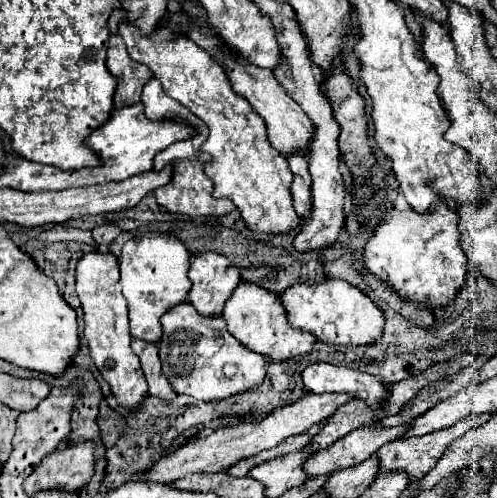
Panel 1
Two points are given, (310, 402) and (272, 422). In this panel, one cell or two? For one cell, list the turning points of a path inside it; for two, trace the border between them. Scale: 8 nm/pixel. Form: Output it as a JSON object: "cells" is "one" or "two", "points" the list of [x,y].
{"cells":"one","points":[[293,421]]}

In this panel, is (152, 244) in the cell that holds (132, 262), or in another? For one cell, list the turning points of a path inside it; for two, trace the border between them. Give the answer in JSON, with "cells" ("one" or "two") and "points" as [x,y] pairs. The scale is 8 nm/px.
{"cells":"one","points":[[146,258]]}

